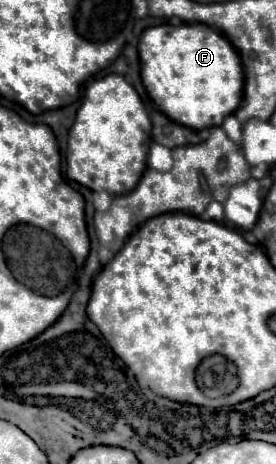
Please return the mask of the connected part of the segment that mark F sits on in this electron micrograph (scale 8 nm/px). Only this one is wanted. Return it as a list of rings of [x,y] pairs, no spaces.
[[[159,25],[143,31],[139,39],[141,79],[151,99],[175,123],[189,129],[219,127],[243,97],[244,74],[233,45],[209,25]]]

